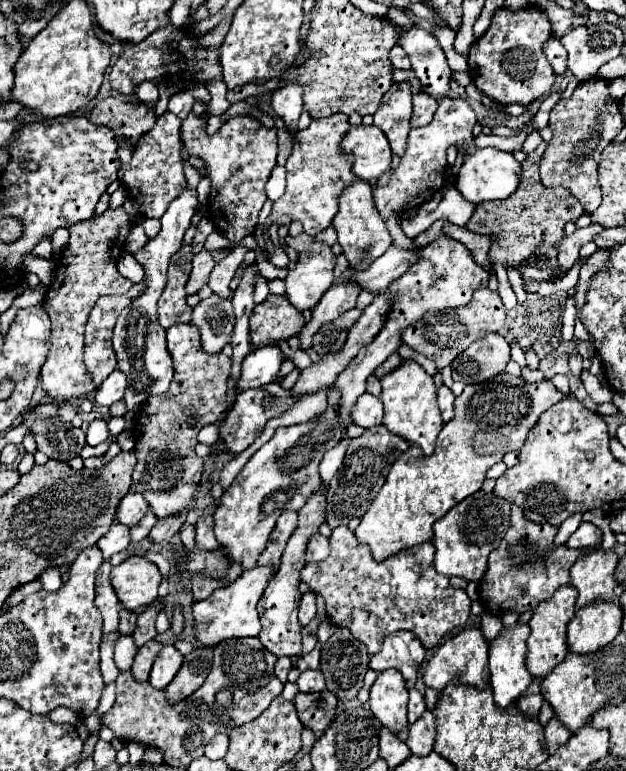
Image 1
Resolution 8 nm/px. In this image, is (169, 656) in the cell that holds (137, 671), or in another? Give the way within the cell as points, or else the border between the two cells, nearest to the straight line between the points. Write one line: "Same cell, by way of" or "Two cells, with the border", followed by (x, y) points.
Two cells, with the border (149, 682), (150, 673), (154, 661), (156, 660), (156, 657), (158, 656), (158, 653), (162, 650), (163, 646)

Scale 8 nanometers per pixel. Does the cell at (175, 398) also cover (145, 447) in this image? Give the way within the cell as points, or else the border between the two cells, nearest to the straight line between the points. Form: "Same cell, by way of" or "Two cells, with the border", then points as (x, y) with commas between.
Same cell, by way of (165, 438)

